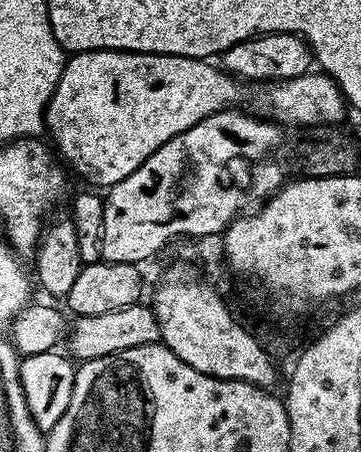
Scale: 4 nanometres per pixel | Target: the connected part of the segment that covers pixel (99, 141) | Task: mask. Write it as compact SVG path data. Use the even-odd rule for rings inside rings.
M76 52L63 65L63 73L47 104L45 117L46 135L51 135L50 143L54 151L69 165L70 171L88 180L88 185L99 190L112 188L117 182L129 178L129 174L136 172L143 163L150 158L165 142L169 142L177 134L189 130L189 126L197 126L207 116L215 112L226 112L243 96L244 85L229 72L224 72L222 67L213 65L206 59L194 60L192 56L162 56L152 52Z

